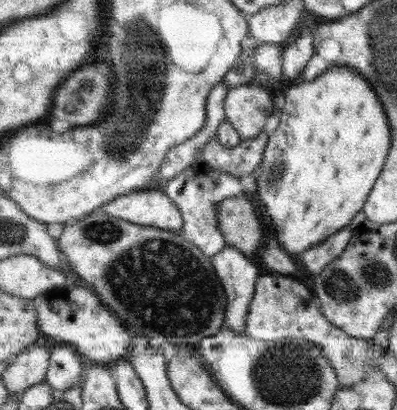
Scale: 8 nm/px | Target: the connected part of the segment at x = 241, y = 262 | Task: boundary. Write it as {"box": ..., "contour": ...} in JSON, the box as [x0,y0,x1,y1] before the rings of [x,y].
{"box":[212,244,262,332],"contour":[[[226,244],[213,257],[212,265],[228,298],[223,325],[234,332],[244,332],[248,306],[255,293],[257,278],[262,273],[260,264],[232,244]]]}

